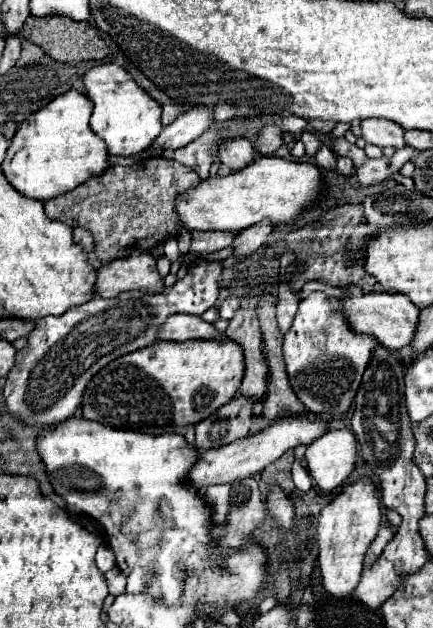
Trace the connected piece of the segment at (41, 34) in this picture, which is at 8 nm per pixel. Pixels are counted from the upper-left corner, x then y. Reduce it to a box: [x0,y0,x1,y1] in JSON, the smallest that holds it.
[18,16,108,64]

